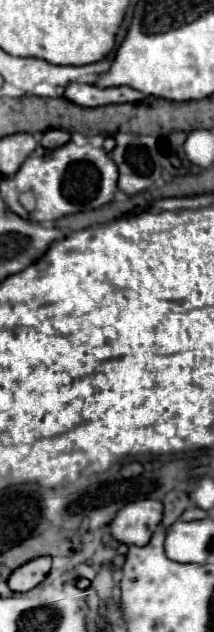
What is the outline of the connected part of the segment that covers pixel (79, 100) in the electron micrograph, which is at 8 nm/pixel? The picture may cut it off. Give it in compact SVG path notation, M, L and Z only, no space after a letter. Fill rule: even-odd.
M69 83L65 87L65 99L81 107L103 107L111 103L135 103L143 99L143 93L133 87L97 87L89 83Z

